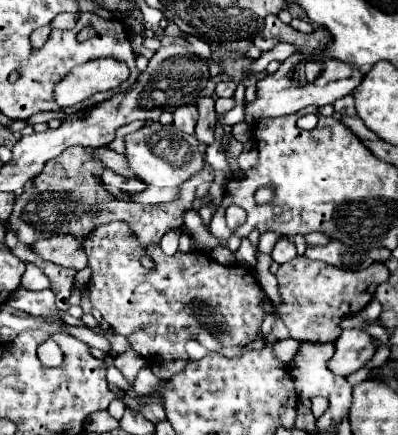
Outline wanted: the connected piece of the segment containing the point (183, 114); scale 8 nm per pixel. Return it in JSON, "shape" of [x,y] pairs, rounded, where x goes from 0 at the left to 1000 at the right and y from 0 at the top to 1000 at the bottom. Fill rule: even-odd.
{"shape":[[[485,237],[475,241],[450,241],[440,255],[435,255],[435,287],[470,306],[470,310],[485,310],[490,301],[490,283],[495,283],[495,251]]]}

